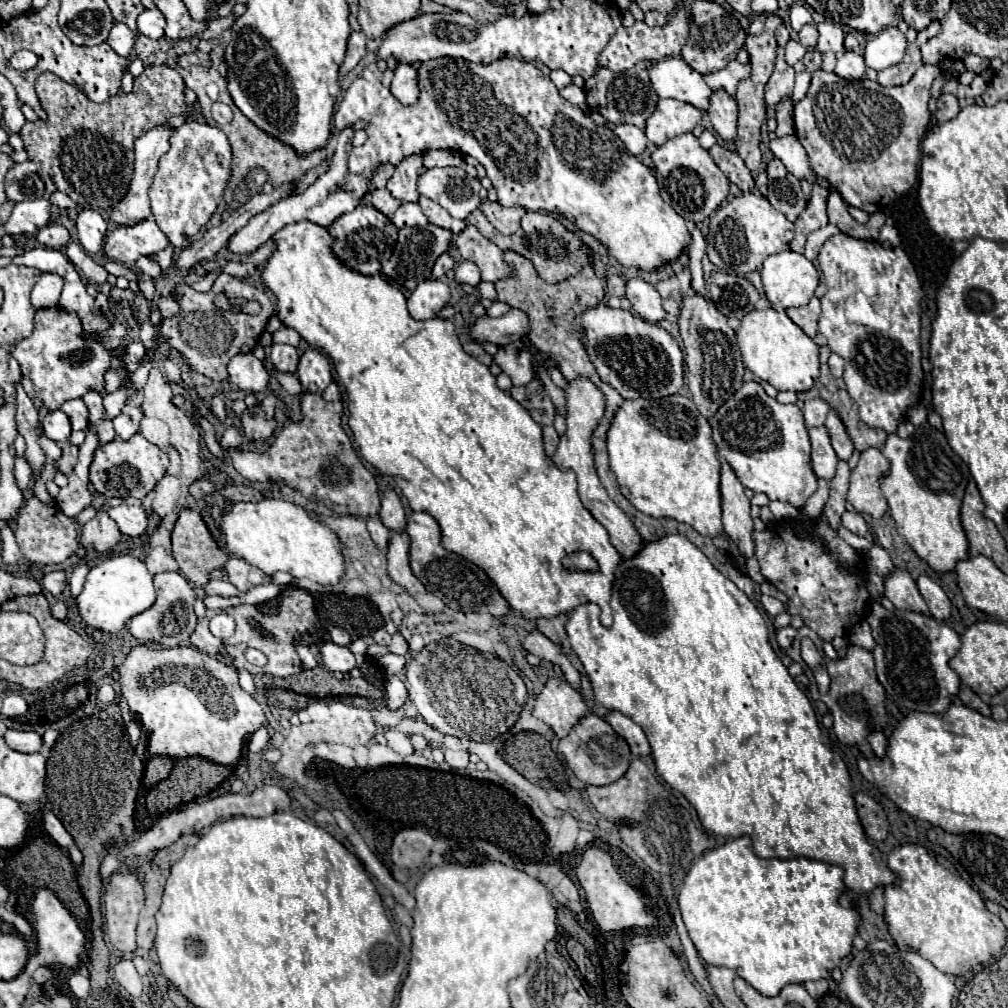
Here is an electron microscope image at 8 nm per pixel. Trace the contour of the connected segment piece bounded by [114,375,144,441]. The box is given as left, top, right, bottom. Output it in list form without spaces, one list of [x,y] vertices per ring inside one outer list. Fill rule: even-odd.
[[[128,375],[122,379],[122,387],[126,387],[128,391],[128,399],[126,399],[126,405],[122,407],[122,413],[114,419],[114,429],[116,429],[116,435],[126,441],[130,437],[134,437],[140,429],[140,419],[144,417],[142,409],[134,403],[136,397],[138,397],[138,391],[134,385],[130,385],[128,381]]]

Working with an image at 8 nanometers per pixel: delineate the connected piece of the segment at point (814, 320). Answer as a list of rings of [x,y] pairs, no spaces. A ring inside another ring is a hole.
[[[812,297],[808,305],[798,307],[798,309],[788,309],[786,315],[808,335],[814,337],[818,329],[818,319],[820,319],[820,301],[818,297]]]

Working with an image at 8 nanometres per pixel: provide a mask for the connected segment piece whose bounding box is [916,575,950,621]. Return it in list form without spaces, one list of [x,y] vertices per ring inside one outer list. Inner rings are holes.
[[[920,575],[916,583],[920,589],[920,595],[924,597],[924,601],[930,609],[930,615],[938,621],[944,621],[950,615],[950,599],[942,591],[942,587],[938,583],[934,583],[928,575]]]

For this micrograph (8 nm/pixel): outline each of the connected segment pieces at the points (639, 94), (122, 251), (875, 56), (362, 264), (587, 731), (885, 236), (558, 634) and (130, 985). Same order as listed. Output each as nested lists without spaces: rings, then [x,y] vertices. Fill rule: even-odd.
[[[638,63],[630,71],[620,73],[604,89],[600,89],[600,81],[596,81],[594,85],[588,87],[588,79],[586,79],[584,91],[586,91],[586,103],[590,103],[592,113],[602,115],[606,121],[610,121],[614,125],[630,123],[630,125],[636,125],[638,129],[644,129],[646,119],[654,113],[654,97],[656,97],[656,103],[658,103],[658,95],[654,93],[652,83],[648,81],[648,67],[644,63]],[[588,99],[592,99],[592,101],[588,101]]]
[[[144,219],[136,225],[118,227],[108,233],[104,251],[110,259],[116,259],[126,265],[136,265],[144,255],[158,253],[168,245],[166,235],[154,223],[154,219]]]
[[[884,27],[882,31],[874,33],[864,49],[864,61],[866,67],[872,67],[876,71],[882,71],[890,65],[896,65],[902,61],[906,51],[906,37],[900,33],[898,27]]]
[[[360,203],[354,211],[338,217],[330,227],[330,235],[334,235],[334,255],[346,263],[346,267],[362,273],[362,275],[378,275],[382,261],[386,261],[392,255],[392,247],[398,237],[398,229],[392,225],[392,221],[376,211],[368,203]]]
[[[586,713],[572,727],[572,731],[564,739],[560,739],[558,751],[564,755],[568,767],[574,771],[574,775],[580,781],[584,781],[586,785],[596,785],[596,787],[618,781],[630,765],[630,747],[624,741],[624,737],[616,735],[616,731],[602,717],[594,713]]]
[[[884,225],[880,229],[880,235],[878,235],[878,243],[882,243],[884,247],[896,247],[900,245],[900,239],[898,239],[898,231],[894,227],[888,227]]]
[[[562,613],[554,619],[538,619],[536,629],[540,633],[544,633],[550,641],[558,643],[562,649],[570,649],[570,641],[568,641],[568,635],[566,635],[566,623],[568,623],[568,615]]]
[[[122,959],[116,963],[114,967],[114,973],[116,973],[116,979],[120,981],[120,985],[132,995],[132,997],[138,997],[142,993],[142,977],[138,975],[138,971],[134,969],[132,961],[130,959]]]

